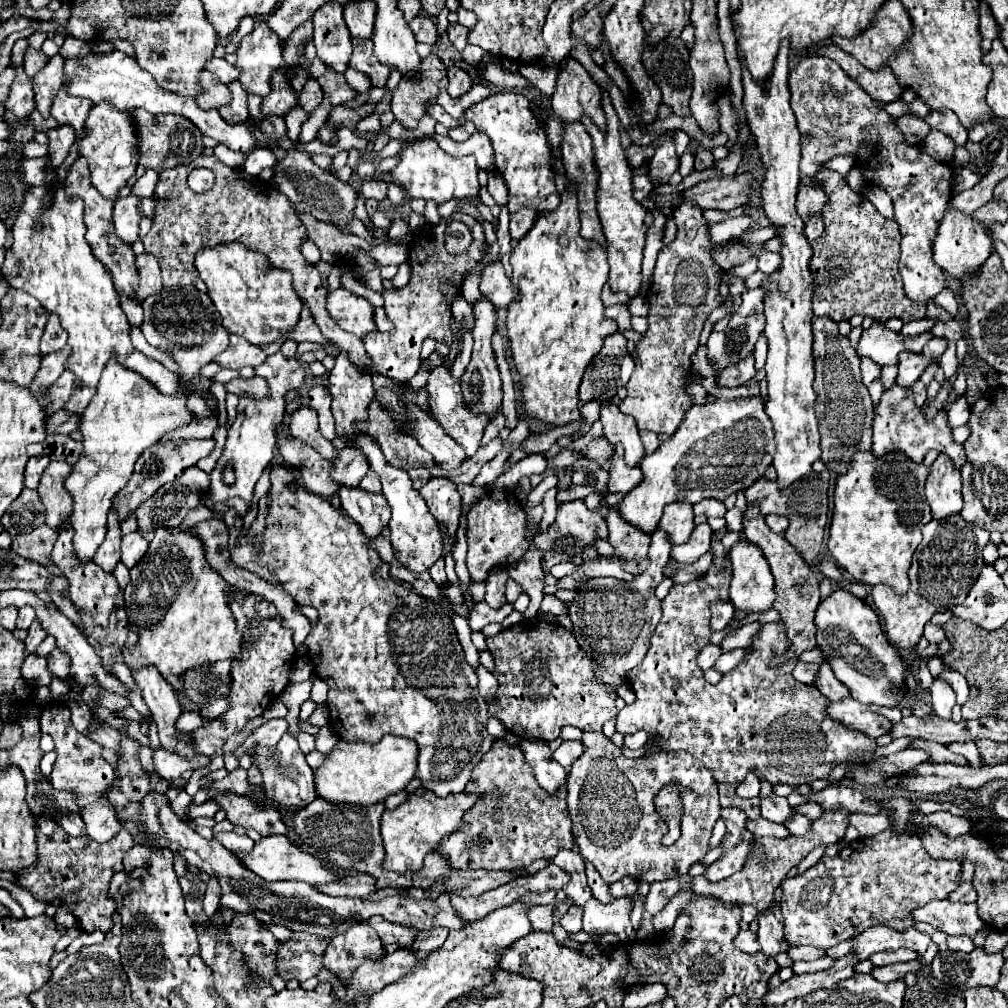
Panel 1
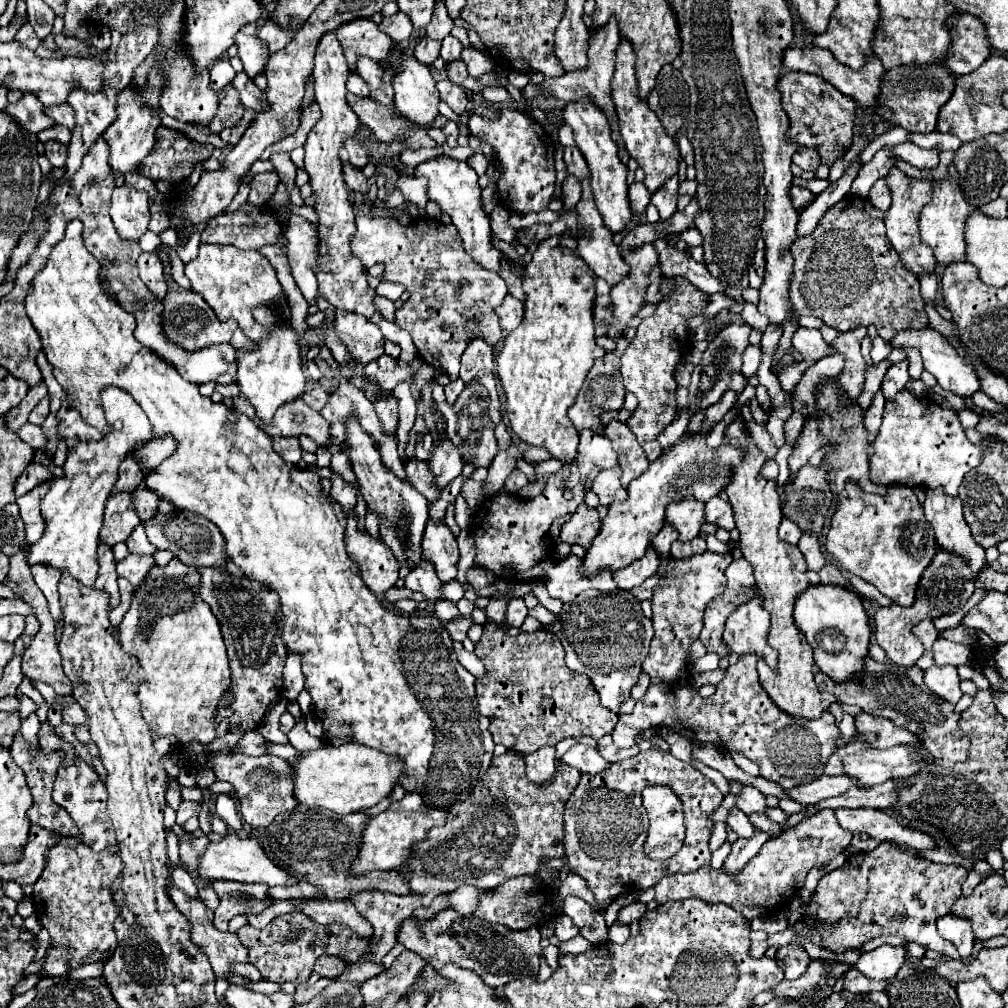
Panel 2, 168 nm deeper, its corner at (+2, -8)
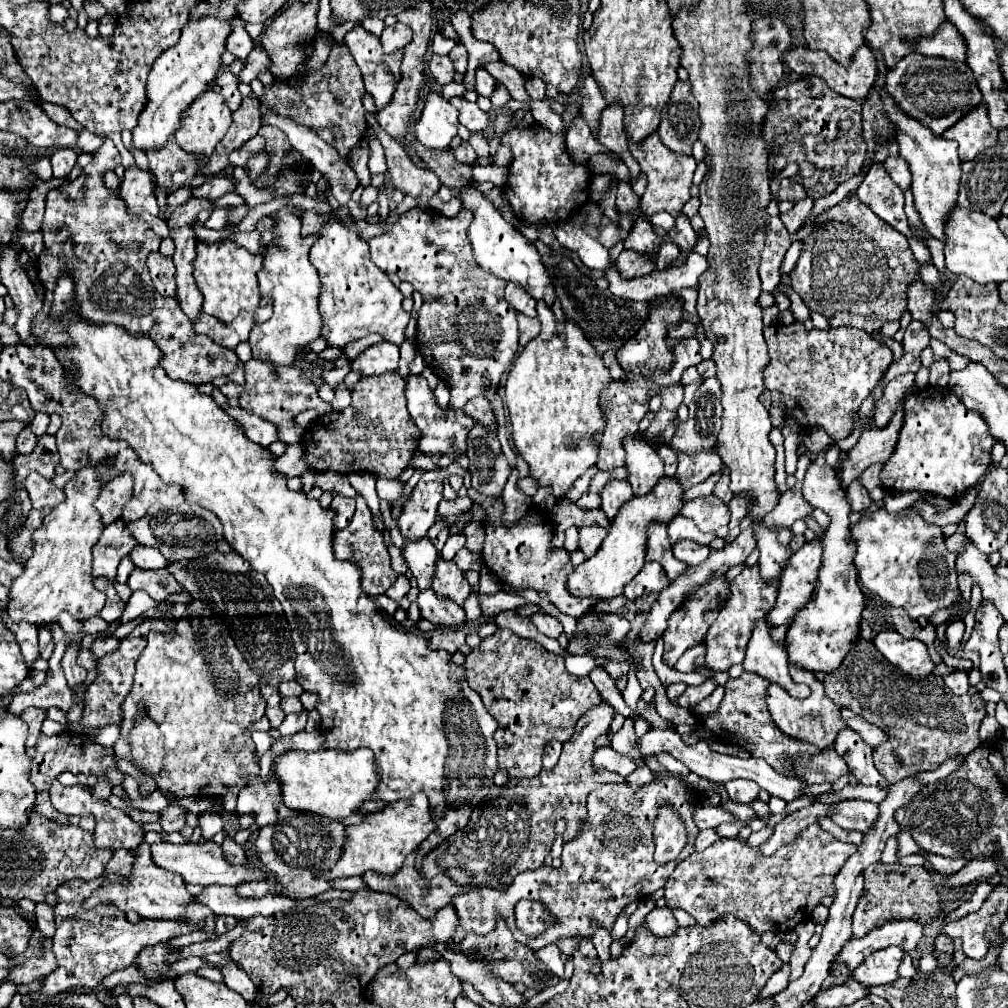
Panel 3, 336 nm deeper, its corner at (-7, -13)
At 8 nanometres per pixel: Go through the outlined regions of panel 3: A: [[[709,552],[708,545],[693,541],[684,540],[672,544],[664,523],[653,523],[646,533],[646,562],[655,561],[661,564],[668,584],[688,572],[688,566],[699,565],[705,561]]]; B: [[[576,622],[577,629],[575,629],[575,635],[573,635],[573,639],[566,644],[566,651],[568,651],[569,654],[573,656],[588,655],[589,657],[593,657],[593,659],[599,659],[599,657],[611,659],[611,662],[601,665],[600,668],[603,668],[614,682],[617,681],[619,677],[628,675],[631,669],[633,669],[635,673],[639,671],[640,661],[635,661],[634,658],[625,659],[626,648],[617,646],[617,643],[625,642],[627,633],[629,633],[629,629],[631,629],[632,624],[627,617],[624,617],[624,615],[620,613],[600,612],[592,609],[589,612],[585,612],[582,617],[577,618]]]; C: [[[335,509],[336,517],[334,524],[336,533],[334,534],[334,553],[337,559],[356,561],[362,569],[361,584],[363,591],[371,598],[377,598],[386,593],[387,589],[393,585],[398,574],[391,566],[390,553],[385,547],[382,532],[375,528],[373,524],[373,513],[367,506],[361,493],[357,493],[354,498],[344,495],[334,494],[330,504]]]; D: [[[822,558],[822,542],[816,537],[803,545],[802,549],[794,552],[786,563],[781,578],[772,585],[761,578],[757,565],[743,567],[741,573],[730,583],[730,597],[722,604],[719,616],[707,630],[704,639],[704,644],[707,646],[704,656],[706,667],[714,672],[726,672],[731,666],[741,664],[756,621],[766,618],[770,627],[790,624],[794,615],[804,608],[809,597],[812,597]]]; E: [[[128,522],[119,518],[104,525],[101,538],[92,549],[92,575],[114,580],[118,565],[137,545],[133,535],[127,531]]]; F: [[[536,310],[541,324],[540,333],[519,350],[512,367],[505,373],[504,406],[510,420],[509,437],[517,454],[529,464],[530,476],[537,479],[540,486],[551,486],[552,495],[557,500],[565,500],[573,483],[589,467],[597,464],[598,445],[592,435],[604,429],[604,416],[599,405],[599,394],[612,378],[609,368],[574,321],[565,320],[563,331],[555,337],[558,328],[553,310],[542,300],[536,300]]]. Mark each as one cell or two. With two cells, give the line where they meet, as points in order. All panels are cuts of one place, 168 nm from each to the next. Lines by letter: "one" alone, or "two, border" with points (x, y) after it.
A: two, border (672, 544), (672, 554), (688, 565)
B: one
C: two, border (354, 497), (355, 509), (351, 520), (343, 528), (336, 530)
D: two, border (777, 582), (774, 605), (766, 614), (766, 618)
E: one
F: one

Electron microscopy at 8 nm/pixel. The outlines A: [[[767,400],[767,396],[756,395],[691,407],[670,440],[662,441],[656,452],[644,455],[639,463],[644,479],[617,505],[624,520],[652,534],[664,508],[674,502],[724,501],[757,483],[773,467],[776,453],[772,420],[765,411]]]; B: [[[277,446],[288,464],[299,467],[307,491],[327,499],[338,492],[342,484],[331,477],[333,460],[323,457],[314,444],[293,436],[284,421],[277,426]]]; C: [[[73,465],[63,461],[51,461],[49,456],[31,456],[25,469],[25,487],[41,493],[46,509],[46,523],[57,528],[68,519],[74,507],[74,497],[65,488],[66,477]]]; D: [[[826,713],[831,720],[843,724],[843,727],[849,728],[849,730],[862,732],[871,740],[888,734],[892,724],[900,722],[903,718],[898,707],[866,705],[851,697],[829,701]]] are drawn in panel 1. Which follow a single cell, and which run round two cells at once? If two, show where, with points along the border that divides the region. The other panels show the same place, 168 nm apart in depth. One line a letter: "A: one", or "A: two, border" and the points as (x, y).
A: one
B: one
C: two, border (50, 460), (45, 467), (37, 488)
D: two, border (868, 705), (872, 711), (880, 713), (892, 723)

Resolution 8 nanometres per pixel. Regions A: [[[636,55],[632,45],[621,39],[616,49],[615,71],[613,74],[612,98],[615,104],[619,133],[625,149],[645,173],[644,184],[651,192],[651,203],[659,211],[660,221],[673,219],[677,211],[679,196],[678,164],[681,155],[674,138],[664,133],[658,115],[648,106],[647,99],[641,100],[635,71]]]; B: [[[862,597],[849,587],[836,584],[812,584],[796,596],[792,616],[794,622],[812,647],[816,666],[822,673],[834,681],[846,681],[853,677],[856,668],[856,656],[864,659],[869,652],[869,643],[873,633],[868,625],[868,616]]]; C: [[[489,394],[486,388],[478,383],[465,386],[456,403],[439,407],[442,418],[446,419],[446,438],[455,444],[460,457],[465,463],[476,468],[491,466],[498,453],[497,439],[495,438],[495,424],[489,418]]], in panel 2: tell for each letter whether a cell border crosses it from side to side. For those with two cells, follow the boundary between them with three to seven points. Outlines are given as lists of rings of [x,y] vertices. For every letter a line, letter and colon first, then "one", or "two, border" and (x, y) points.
A: two, border (676, 175), (672, 175), (651, 194)
B: one
C: one

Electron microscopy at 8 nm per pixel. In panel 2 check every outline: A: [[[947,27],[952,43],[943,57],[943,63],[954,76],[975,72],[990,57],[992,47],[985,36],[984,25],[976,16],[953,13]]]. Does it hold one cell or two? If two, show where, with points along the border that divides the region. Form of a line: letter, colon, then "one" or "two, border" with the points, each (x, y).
A: one

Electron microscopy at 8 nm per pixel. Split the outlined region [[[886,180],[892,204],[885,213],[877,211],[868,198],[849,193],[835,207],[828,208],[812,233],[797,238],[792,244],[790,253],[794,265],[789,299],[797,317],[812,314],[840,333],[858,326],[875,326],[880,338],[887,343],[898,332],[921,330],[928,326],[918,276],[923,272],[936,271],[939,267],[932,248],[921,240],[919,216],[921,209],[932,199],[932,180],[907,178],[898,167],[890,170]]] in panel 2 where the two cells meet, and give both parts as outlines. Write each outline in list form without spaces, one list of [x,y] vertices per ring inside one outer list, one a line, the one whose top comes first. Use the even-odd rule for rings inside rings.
[[[898,167],[890,170],[886,180],[892,195],[892,204],[884,217],[886,237],[888,237],[889,243],[898,252],[905,268],[915,272],[917,276],[923,272],[938,270],[933,250],[921,240],[919,232],[920,211],[932,199],[932,180],[907,178]]]
[[[849,193],[820,218],[812,233],[797,238],[790,253],[794,259],[789,284],[789,299],[795,315],[816,316],[840,333],[858,326],[875,326],[884,342],[890,343],[901,331],[921,330],[929,320],[921,298],[918,276],[905,268],[900,256],[886,237],[885,213],[877,211],[868,198]]]

